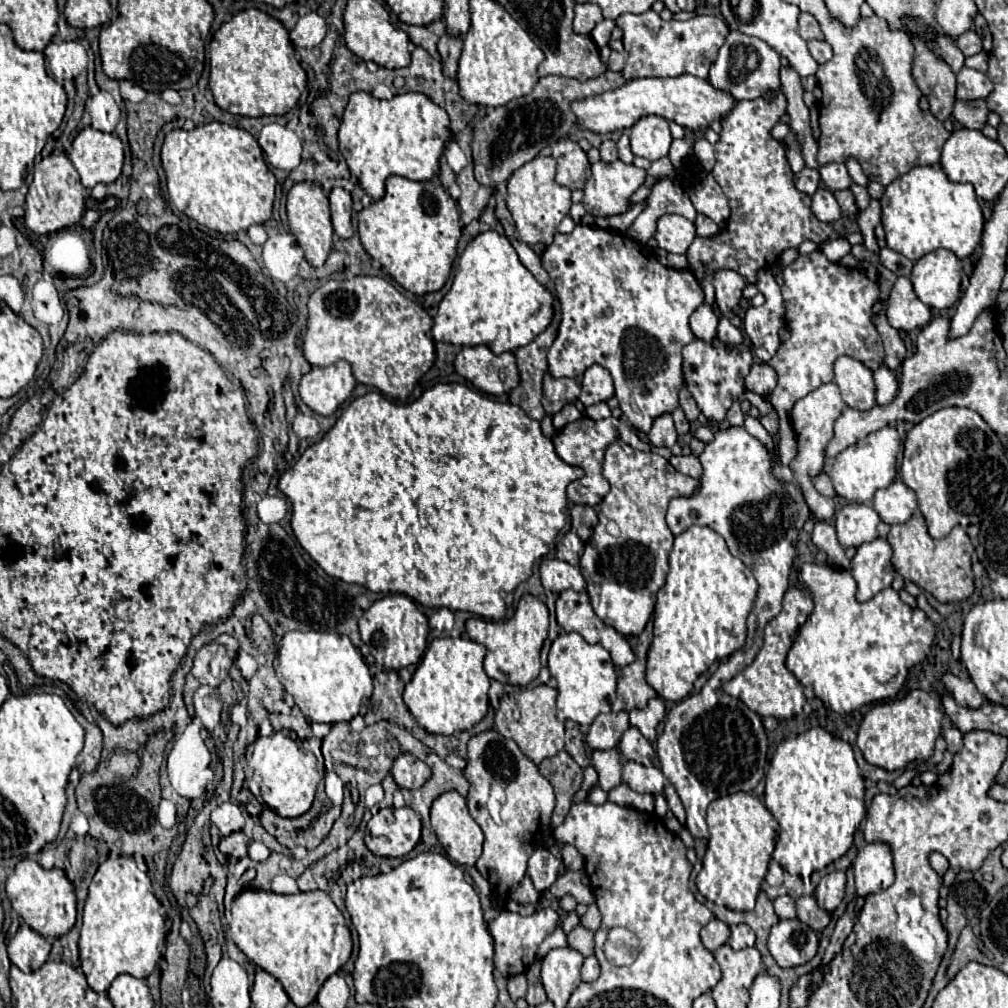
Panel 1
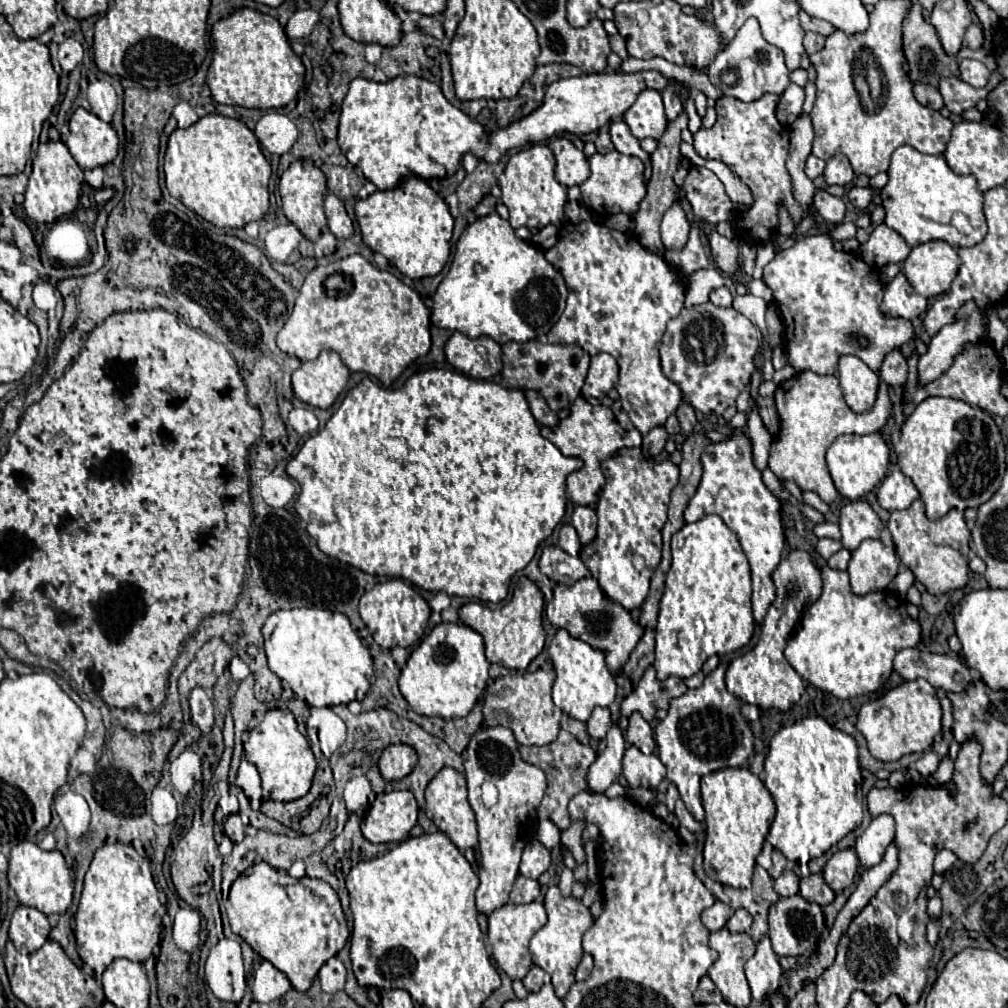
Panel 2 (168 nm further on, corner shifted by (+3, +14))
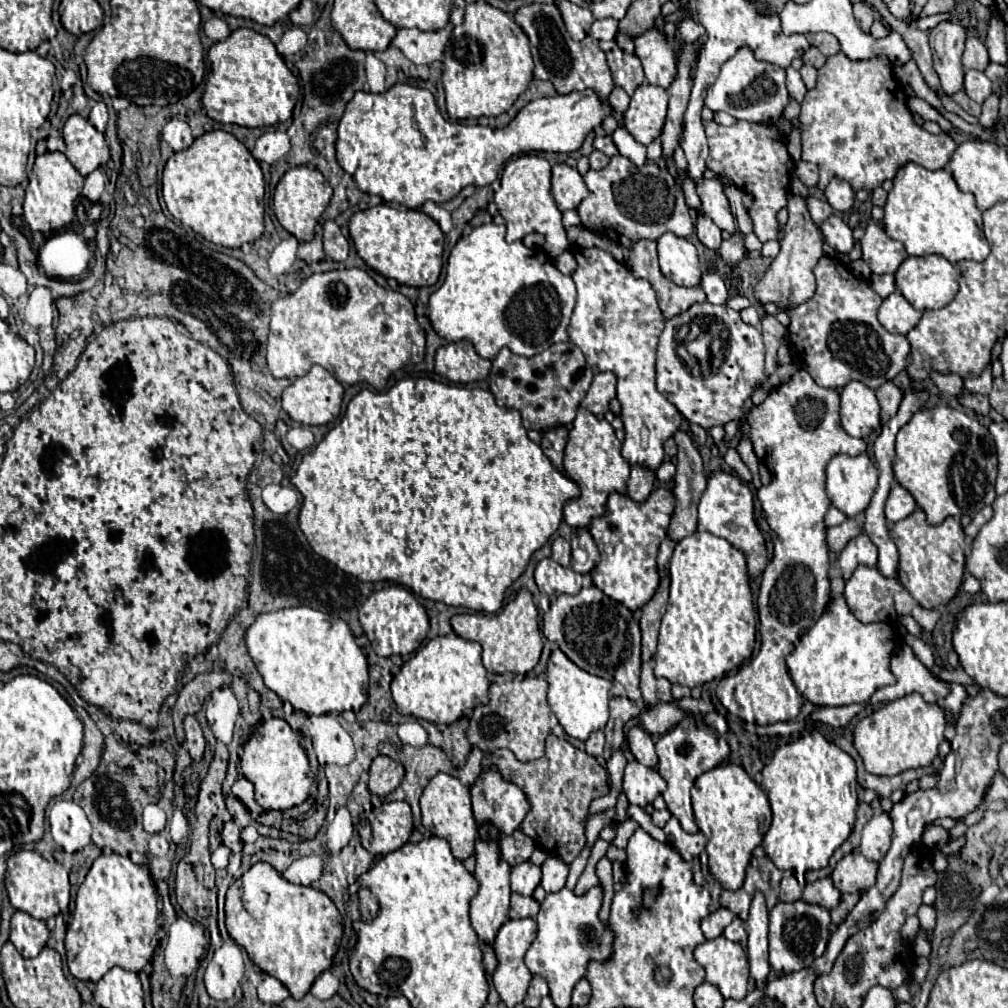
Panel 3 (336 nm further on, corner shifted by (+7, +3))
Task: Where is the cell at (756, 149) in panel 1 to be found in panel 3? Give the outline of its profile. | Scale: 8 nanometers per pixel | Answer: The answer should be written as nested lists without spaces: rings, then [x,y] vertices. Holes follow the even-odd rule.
[[[702,121],[702,125],[710,145],[708,169],[718,175],[728,175],[738,189],[754,197],[748,215],[754,223],[756,237],[762,243],[776,239],[780,231],[776,215],[780,209],[786,207],[788,193],[790,193],[790,175],[794,167],[794,161],[786,151],[782,133],[774,125],[748,123],[748,121],[738,121],[732,127],[718,125],[716,121]]]

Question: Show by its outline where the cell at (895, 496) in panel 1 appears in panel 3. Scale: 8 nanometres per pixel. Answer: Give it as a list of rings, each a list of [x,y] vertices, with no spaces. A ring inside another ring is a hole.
[[[894,483],[886,501],[886,519],[896,523],[900,519],[906,519],[910,513],[914,513],[914,509],[916,509],[914,497],[902,485]]]

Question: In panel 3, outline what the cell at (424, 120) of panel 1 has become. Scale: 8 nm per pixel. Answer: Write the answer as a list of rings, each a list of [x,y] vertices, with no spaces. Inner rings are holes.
[[[396,83],[384,93],[364,93],[358,91],[346,105],[346,111],[338,125],[336,155],[338,163],[346,173],[350,173],[360,191],[368,195],[378,195],[384,201],[404,205],[408,209],[420,207],[424,201],[446,203],[454,199],[464,187],[490,185],[504,161],[520,153],[532,151],[554,151],[572,153],[580,149],[584,137],[598,127],[606,115],[614,115],[608,103],[600,103],[594,91],[574,91],[572,95],[554,95],[544,99],[534,99],[518,111],[518,115],[502,129],[490,129],[482,125],[464,125],[458,121],[446,121],[428,89],[420,89],[406,83]]]

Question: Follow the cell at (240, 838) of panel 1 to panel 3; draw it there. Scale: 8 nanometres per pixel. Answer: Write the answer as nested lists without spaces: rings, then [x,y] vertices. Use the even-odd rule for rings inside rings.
[[[228,821],[224,823],[224,829],[222,829],[222,843],[232,849],[234,853],[240,853],[242,851],[242,839],[240,839],[240,827],[234,823],[234,821]]]

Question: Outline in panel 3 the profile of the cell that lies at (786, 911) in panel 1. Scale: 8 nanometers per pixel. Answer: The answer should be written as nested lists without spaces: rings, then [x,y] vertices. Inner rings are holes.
[[[792,875],[784,877],[782,883],[780,883],[780,895],[778,897],[780,897],[780,901],[796,901],[796,899],[800,899],[802,897],[802,887],[800,887],[798,879],[792,877]]]

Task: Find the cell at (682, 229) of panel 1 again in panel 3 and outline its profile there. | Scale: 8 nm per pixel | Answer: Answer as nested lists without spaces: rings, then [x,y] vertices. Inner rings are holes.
[[[664,233],[658,239],[658,259],[662,275],[680,287],[700,285],[700,259],[696,247],[688,239]]]

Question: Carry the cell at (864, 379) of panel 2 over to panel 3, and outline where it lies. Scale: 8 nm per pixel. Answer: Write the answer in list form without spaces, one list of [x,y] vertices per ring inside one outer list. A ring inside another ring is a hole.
[[[852,381],[840,391],[842,427],[850,437],[866,439],[880,425],[880,405],[870,387]]]

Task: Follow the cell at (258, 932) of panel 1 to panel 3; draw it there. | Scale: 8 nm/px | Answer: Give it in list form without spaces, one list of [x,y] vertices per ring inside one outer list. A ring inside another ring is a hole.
[[[256,863],[226,893],[226,929],[268,975],[282,981],[294,999],[302,999],[314,979],[332,965],[342,939],[340,913],[332,899],[314,887],[286,881],[272,865]]]

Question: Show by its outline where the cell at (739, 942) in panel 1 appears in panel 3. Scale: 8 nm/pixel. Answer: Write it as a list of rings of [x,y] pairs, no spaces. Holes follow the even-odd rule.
[[[734,917],[734,921],[724,929],[724,935],[732,941],[738,941],[738,943],[744,943],[746,941],[746,929],[744,929],[744,923],[740,917]]]

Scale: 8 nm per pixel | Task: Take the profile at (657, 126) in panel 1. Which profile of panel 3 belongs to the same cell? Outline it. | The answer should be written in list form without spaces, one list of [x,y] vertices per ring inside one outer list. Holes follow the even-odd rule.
[[[642,83],[630,97],[628,111],[624,113],[624,127],[632,133],[632,137],[638,143],[650,145],[662,133],[666,107],[668,107],[666,89]]]

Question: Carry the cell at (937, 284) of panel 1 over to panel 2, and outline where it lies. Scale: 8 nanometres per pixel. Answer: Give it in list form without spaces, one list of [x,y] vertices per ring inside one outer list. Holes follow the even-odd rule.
[[[930,240],[912,248],[904,262],[904,274],[918,294],[932,298],[948,292],[958,266],[960,258],[948,242]]]

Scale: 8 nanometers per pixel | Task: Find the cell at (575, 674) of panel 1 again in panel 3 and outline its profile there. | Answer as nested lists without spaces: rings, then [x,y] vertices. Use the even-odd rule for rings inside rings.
[[[554,649],[548,661],[548,705],[558,717],[562,729],[580,741],[586,741],[590,733],[602,731],[608,721],[608,701],[610,701],[612,683],[596,675],[586,673],[576,667],[560,649]]]

